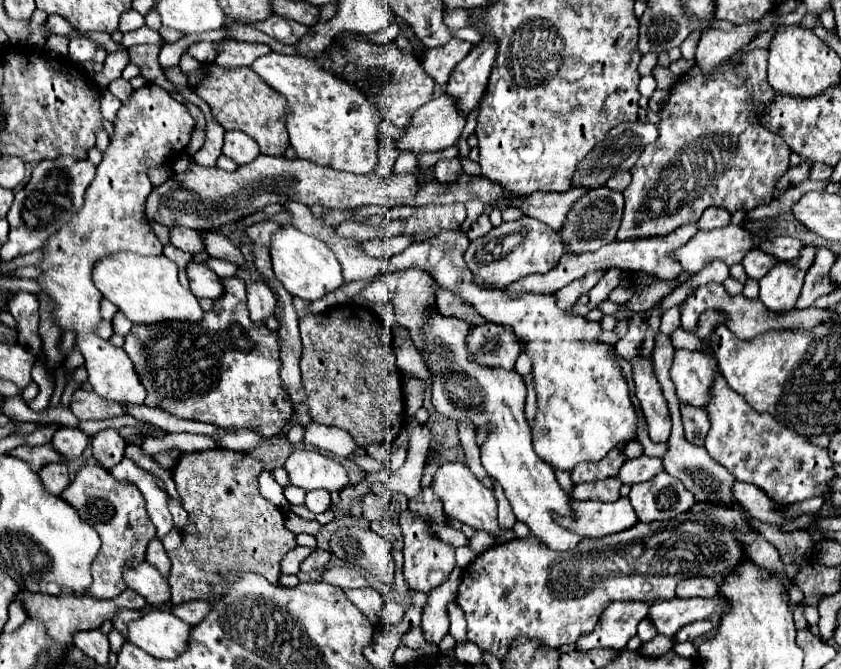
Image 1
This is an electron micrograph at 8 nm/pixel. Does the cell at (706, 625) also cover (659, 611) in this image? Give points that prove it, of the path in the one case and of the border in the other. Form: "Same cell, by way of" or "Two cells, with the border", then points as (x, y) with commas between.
Two cells, with the border (673, 638), (680, 631), (680, 628), (683, 628), (684, 626), (686, 626), (686, 624), (691, 624), (692, 622), (697, 622), (700, 620), (714, 621)

